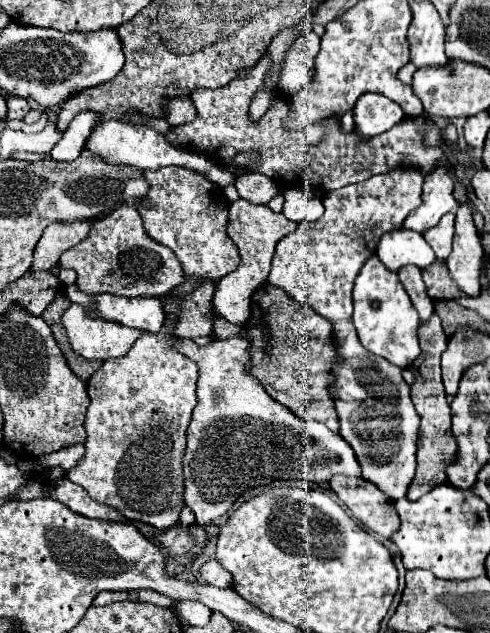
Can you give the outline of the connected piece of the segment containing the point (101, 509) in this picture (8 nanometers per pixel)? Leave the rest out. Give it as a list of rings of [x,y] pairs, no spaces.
[[[63,477],[51,485],[51,497],[61,501],[63,505],[67,505],[71,511],[91,517],[91,519],[95,517],[95,519],[107,519],[107,521],[125,521],[115,509],[95,503],[79,485],[69,481],[67,477]]]

